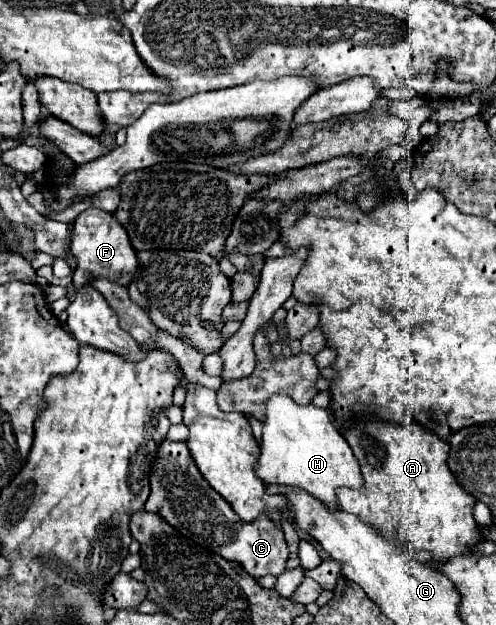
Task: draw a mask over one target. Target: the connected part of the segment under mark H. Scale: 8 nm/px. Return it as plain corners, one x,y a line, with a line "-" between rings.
276,394
266,400
262,420
260,454
256,460
256,474
268,484
288,484
310,492
326,502
330,508
338,506
336,488
360,488
360,466
326,408
314,404
298,404
290,396

